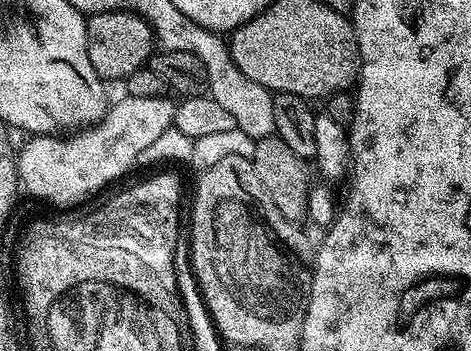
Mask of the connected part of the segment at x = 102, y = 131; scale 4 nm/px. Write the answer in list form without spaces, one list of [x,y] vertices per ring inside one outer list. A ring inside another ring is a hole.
[[[124,97],[124,100],[121,103],[113,102],[111,106],[108,108],[107,116],[101,123],[95,124],[94,130],[91,133],[86,133],[82,139],[76,139],[80,137],[68,137],[66,141],[62,141],[60,137],[32,137],[29,138],[29,143],[25,145],[24,148],[19,148],[18,151],[18,179],[22,184],[23,190],[24,187],[29,191],[30,194],[33,195],[36,199],[41,199],[44,203],[53,203],[56,207],[76,207],[79,203],[84,203],[88,198],[91,197],[95,191],[100,191],[103,189],[107,183],[112,183],[115,179],[120,179],[124,174],[127,173],[128,170],[131,169],[132,166],[136,167],[139,164],[139,154],[145,152],[147,148],[150,147],[158,139],[161,137],[162,133],[165,133],[168,127],[173,126],[176,113],[177,113],[177,104],[172,104],[168,97]]]

